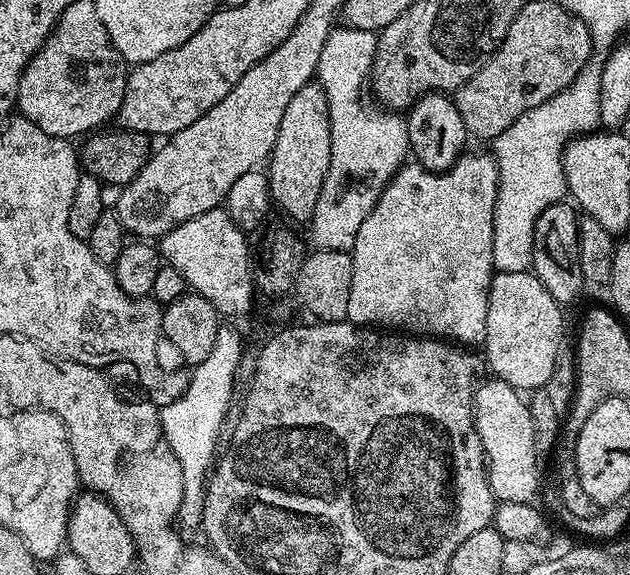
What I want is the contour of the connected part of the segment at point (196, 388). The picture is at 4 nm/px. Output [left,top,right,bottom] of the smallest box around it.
[159,328,244,506]

